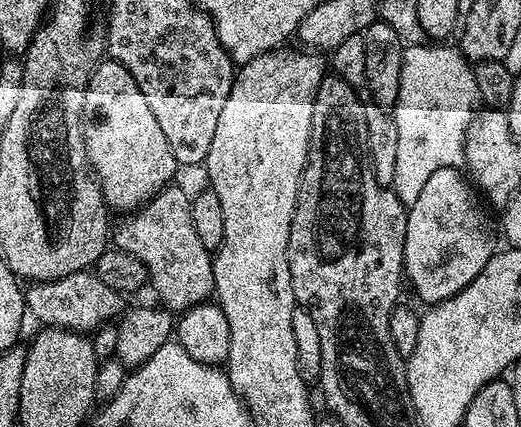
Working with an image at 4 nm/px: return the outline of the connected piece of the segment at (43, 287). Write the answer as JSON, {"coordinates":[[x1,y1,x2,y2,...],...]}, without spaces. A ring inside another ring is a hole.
{"coordinates":[[90,270,72,272,68,276,60,276,51,282,36,282,25,287,26,309,31,319,42,322,43,327,60,326,64,330,77,330,79,332,93,332,99,326,113,323,123,313,123,295,118,294,104,280,100,280,97,273]]}

